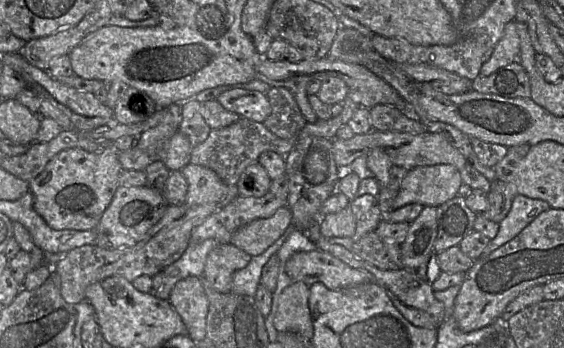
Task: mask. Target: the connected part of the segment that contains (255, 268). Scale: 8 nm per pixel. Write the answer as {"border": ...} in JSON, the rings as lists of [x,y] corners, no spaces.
{"border":[[[292,224],[265,252],[257,256],[252,256],[246,267],[237,270],[233,274],[232,291],[234,293],[255,296],[256,290],[261,283],[261,274],[264,265],[273,254],[277,254],[277,251],[294,229],[295,226]]]}

